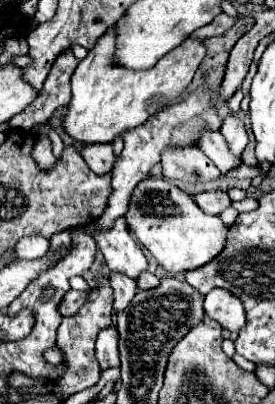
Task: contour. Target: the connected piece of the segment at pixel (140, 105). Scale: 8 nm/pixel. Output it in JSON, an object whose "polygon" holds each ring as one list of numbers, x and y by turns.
{"polygon":[[109,28,97,40,95,48,87,54,87,58,81,60,79,66,75,68,75,72,73,72,73,78,71,78,71,102,67,106,65,116,61,118,61,128,75,142,81,142,81,144,109,144,117,136,121,136,125,130,135,128,135,126,141,126,157,110,161,110,167,104,175,102,181,96,181,92,191,84,193,74,195,74,197,66,201,64,201,60,205,56,205,46,203,46,203,42,197,42,197,40,187,38,185,42,181,42,181,46,177,46,177,50,171,50,169,54,165,54,149,70,127,70,127,68,121,68,121,66,115,66,111,62,113,52,115,52,115,38,113,38,113,30]]}

